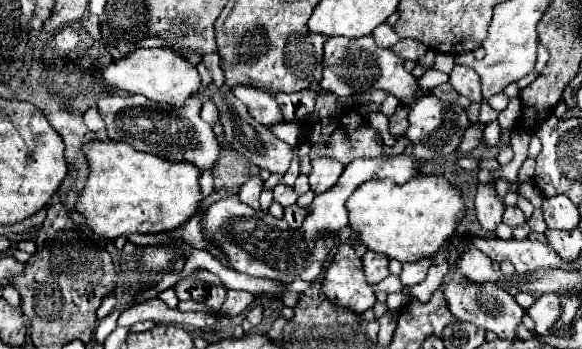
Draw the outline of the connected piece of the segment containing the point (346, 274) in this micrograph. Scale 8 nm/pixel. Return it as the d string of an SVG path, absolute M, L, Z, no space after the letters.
M344 243L338 247L324 277L324 293L328 293L336 303L352 307L356 313L364 313L374 307L374 289L366 283L362 259L352 245Z

